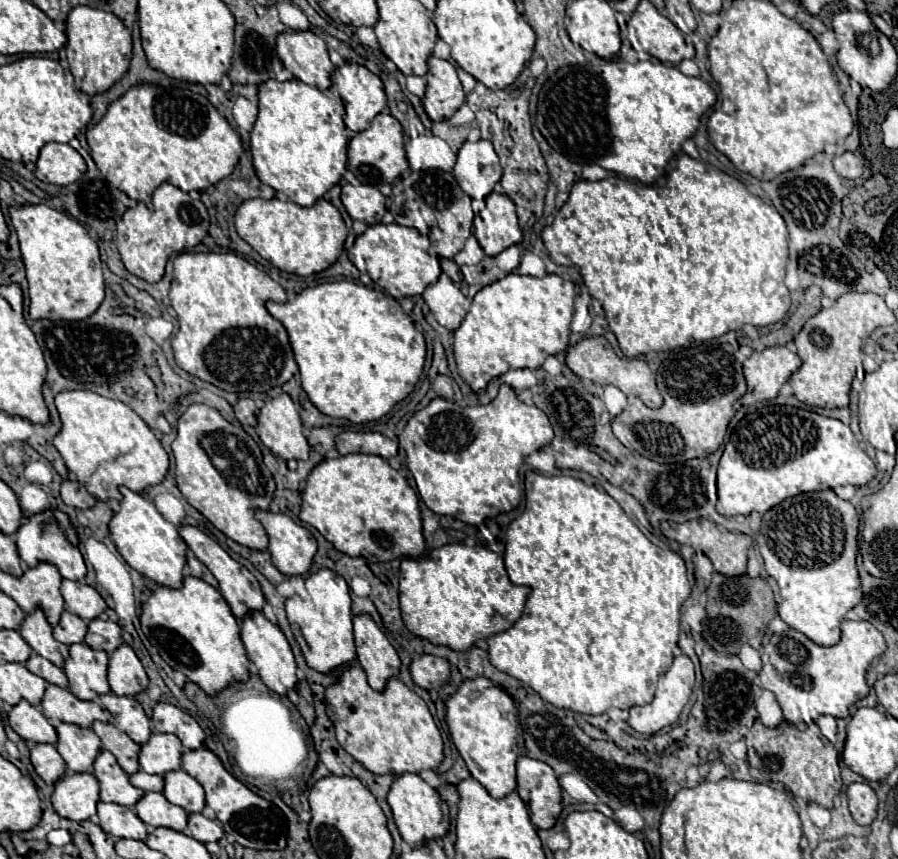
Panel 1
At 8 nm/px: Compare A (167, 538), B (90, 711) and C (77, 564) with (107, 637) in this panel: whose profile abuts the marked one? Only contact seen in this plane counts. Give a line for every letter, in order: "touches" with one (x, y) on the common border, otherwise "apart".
A: apart
B: apart
C: apart

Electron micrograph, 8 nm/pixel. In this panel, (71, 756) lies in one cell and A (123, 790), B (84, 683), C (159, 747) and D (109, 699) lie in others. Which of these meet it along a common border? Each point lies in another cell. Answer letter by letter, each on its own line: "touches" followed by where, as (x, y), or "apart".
A: touches (94, 759)
B: apart
C: apart
D: apart

